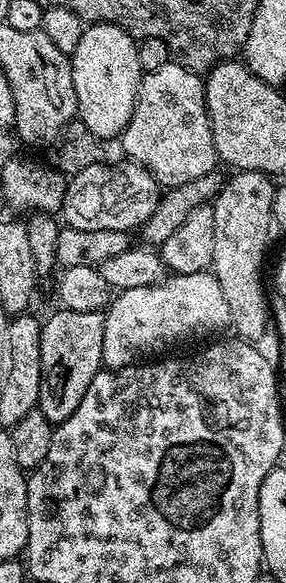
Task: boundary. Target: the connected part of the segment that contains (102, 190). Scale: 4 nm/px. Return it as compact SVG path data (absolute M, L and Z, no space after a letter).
M123 159L120 165L100 163L85 167L67 182L61 217L66 228L77 231L135 231L153 215L161 196L159 180L143 165Z

